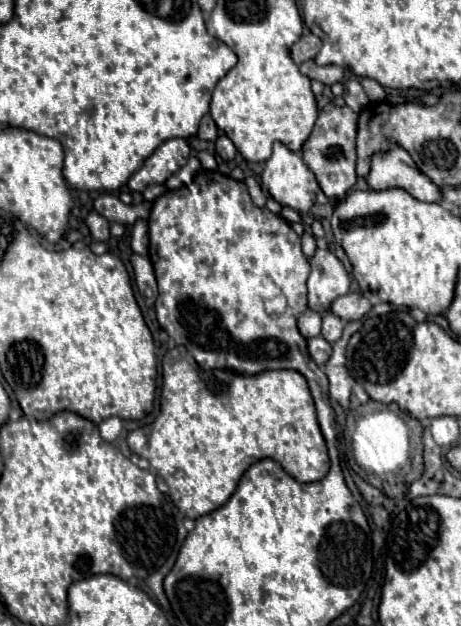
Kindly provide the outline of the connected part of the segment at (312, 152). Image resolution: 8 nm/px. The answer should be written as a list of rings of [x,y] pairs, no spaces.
[[[327,103],[319,113],[313,133],[309,135],[309,139],[303,145],[303,159],[309,165],[309,169],[315,173],[323,193],[329,199],[343,197],[357,181],[355,137],[357,137],[357,113],[347,109],[347,105],[335,107],[333,103]]]

